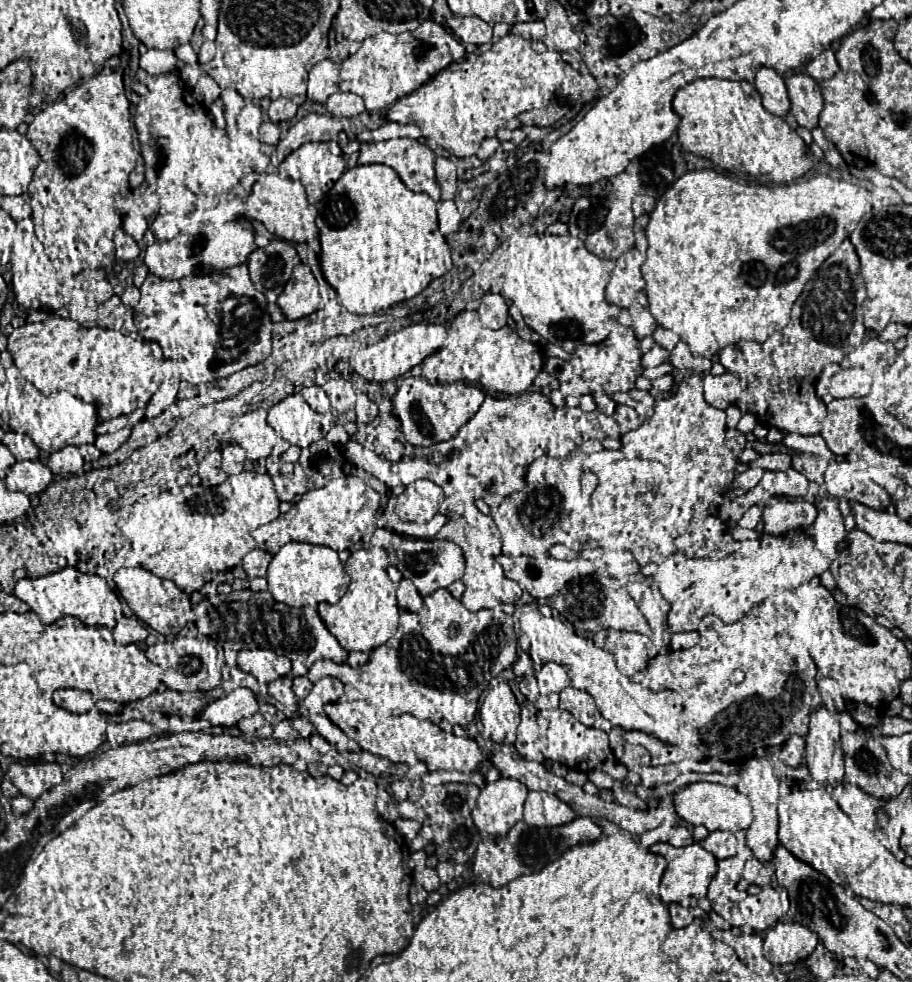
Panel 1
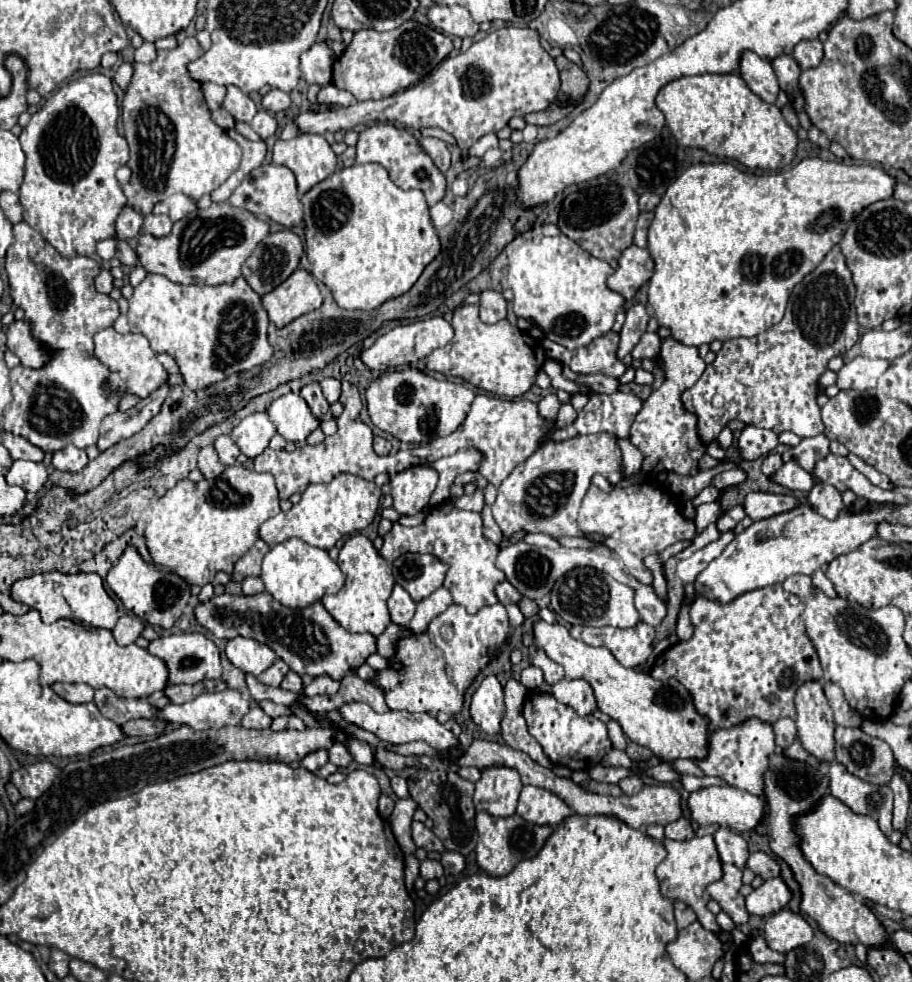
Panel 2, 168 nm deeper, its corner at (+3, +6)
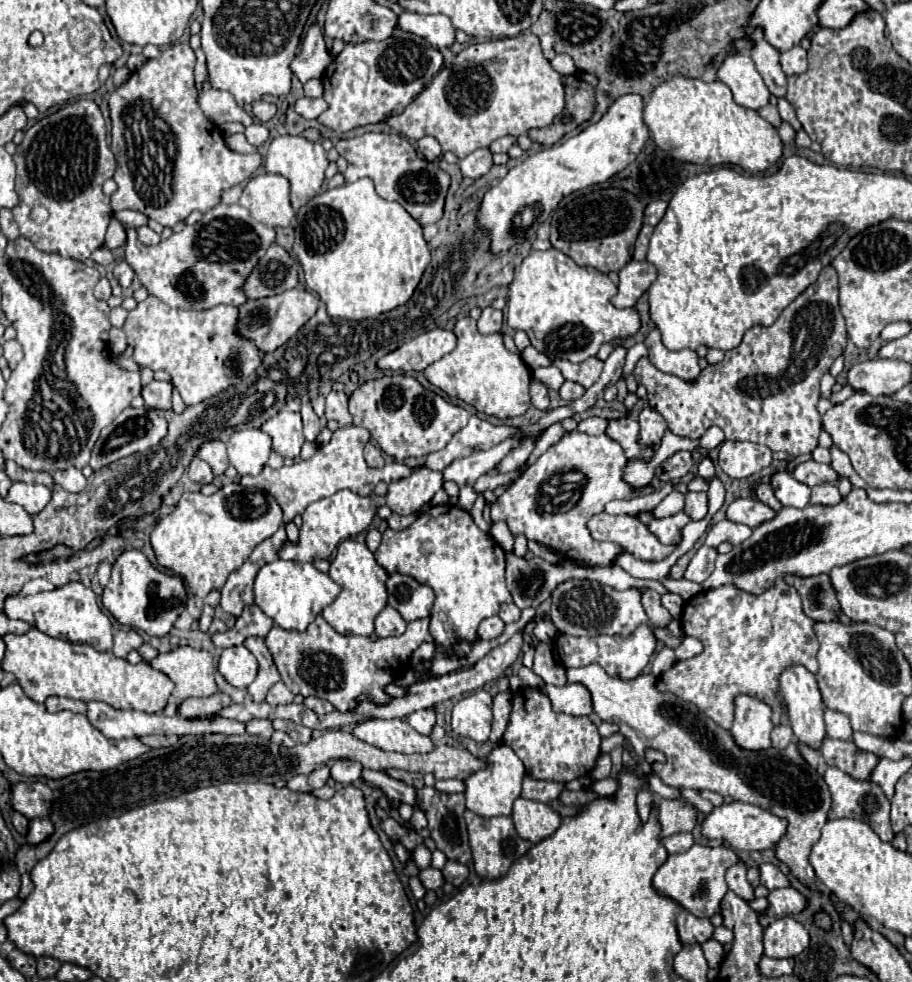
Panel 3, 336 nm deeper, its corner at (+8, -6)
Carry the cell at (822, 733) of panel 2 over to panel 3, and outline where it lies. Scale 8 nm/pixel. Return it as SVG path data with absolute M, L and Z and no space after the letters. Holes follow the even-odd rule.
M792 665L780 673L778 681L780 681L780 691L784 697L784 703L788 707L788 719L790 719L794 735L798 737L798 741L808 743L810 747L818 749L822 739L826 737L826 731L824 731L824 719L822 719L824 703L822 703L822 695L820 695L814 673L810 673L804 665Z

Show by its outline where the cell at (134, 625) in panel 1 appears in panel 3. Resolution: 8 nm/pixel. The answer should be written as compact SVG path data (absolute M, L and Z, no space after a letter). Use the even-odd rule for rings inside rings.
M120 629L118 633L114 633L114 655L126 657L132 649L138 649L142 643L142 637L134 629Z

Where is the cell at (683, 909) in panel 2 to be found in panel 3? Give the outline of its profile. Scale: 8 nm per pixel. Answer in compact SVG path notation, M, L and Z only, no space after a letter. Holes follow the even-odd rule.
M682 909L678 915L678 935L682 943L704 943L712 939L714 925L710 919L694 917L690 911Z

